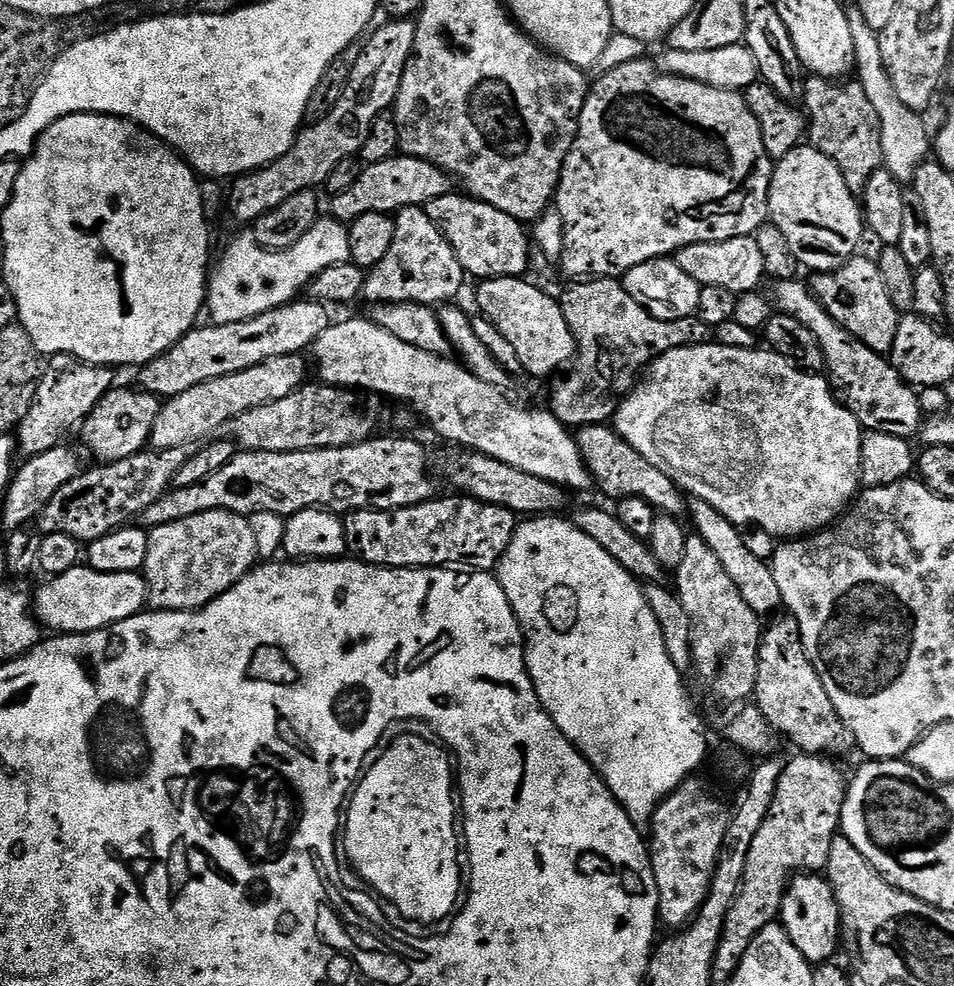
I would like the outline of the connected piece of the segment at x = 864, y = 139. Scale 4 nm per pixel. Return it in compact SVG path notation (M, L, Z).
M809 75L805 79L802 108L807 116L806 136L811 147L835 162L850 191L863 194L866 182L870 182L884 162L882 130L874 105L866 98L866 90L862 90L859 82L844 83L848 82L828 80L825 76Z

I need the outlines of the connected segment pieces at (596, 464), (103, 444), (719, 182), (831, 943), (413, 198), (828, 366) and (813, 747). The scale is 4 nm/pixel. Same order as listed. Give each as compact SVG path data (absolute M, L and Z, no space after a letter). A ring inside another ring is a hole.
M587 424L575 433L576 445L580 448L582 458L591 472L595 487L601 488L611 498L637 496L661 513L683 517L686 512L685 493L658 466L650 466L630 442L626 442L616 433L615 427L608 424Z
M139 387L112 389L100 399L98 406L89 416L84 417L79 429L84 444L100 462L118 462L122 458L130 458L134 454L145 451L149 447L154 430L154 418L160 413L161 397Z
M648 58L626 62L616 69L601 75L589 87L588 97L582 106L580 125L574 138L574 146L562 166L560 184L556 187L554 208L560 212L564 223L564 249L559 267L564 267L568 278L620 278L625 272L634 270L634 266L642 266L642 262L650 262L671 257L680 249L691 244L702 242L726 242L730 238L742 238L753 235L769 219L768 191L772 181L774 161L766 150L766 142L762 140L762 128L744 101L743 95L730 90L722 90L696 82L690 78L674 76L651 64Z
M797 874L788 882L788 890L784 894L784 904L780 907L779 923L788 931L790 942L798 946L801 954L808 959L809 964L827 964L833 959L832 956L842 944L842 925L840 923L840 907L836 901L836 894L832 890L832 885L820 874Z
M397 154L386 162L369 164L361 171L358 182L350 190L335 193L332 199L331 215L341 222L351 222L362 214L387 212L395 214L402 208L427 206L434 198L449 195L453 191L453 181L447 172L437 164L419 160L413 156Z
M803 279L777 280L774 304L777 309L802 322L824 351L824 367L827 379L832 385L832 391L852 411L854 418L860 423L861 429L882 434L894 434L905 438L912 438L922 427L922 411L917 389L894 370L891 359L881 353L870 350L854 334L850 334L822 306L822 302L813 296L809 285L803 284Z
M791 614L776 619L771 621L772 629L769 632L767 629L760 637L755 707L762 710L776 733L797 744L801 753L836 754L832 752L840 752L850 744L848 730L838 710L834 710L834 702L830 702L830 694L826 694L826 686L822 686L818 670L814 670L806 654L798 622Z

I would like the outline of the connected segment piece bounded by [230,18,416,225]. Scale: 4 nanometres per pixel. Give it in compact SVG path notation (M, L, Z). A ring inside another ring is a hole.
M392 18L386 26L375 29L367 37L368 45L361 50L360 57L351 61L346 90L338 106L334 106L334 110L330 110L322 122L301 127L292 148L282 154L282 158L266 168L245 172L231 181L230 210L232 206L233 218L251 225L262 218L262 214L282 206L286 198L299 192L319 189L319 184L320 187L327 185L330 170L334 170L338 162L359 157L362 142L366 142L366 134L370 134L374 118L395 105L415 37L416 20L412 18Z

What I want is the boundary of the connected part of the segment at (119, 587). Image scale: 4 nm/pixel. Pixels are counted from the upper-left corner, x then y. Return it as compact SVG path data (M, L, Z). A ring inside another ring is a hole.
M78 566L43 582L36 596L34 592L34 615L45 629L53 628L51 631L56 634L109 628L111 624L134 618L145 611L148 604L148 583L140 572L106 574L102 570Z

